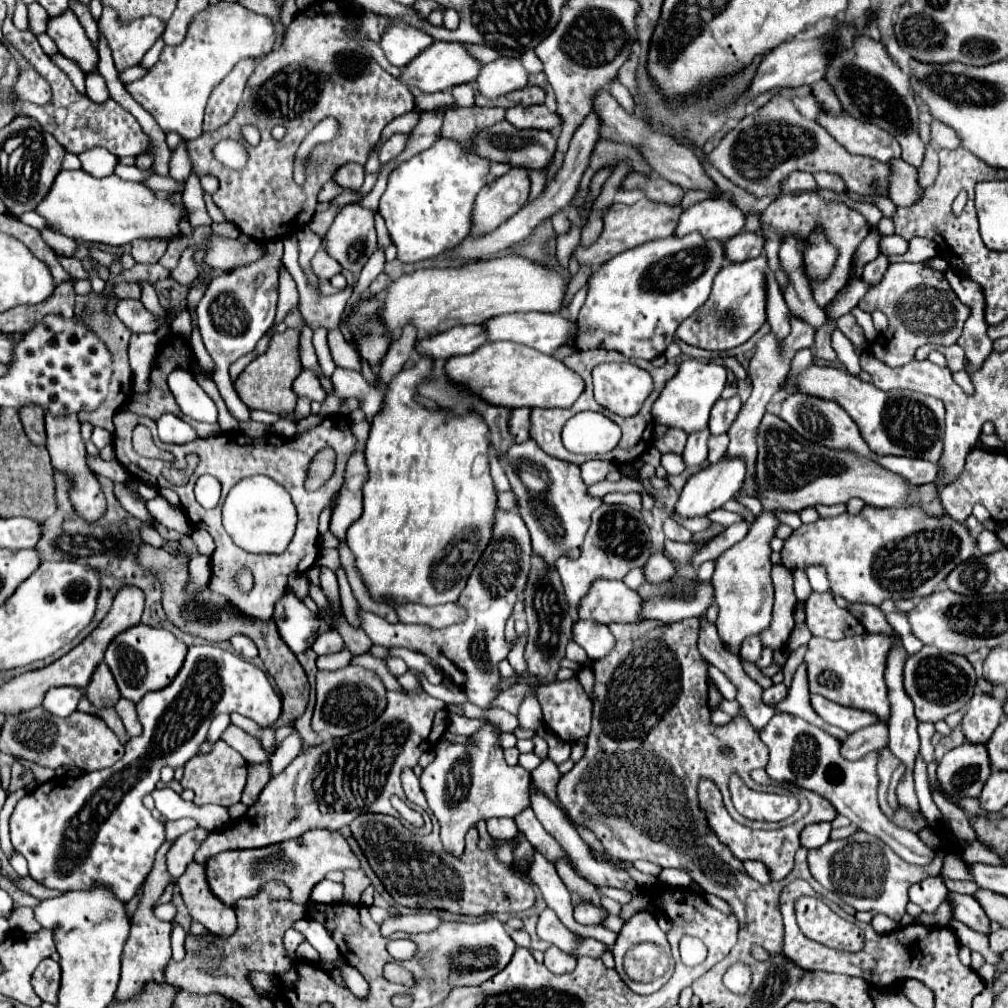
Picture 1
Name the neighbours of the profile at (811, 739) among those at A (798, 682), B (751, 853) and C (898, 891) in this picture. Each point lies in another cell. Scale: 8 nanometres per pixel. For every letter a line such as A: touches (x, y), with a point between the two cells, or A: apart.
A: touches (799, 717)
B: touches (828, 801)
C: touches (894, 851)

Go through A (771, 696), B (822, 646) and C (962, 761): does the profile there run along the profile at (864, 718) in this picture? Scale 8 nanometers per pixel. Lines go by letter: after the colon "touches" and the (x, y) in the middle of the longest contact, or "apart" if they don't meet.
A: apart
B: touches (846, 705)
C: apart

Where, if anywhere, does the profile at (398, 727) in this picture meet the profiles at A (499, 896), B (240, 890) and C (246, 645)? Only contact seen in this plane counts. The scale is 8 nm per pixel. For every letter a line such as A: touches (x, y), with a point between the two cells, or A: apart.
A: touches (366, 812)
B: touches (271, 844)
C: apart

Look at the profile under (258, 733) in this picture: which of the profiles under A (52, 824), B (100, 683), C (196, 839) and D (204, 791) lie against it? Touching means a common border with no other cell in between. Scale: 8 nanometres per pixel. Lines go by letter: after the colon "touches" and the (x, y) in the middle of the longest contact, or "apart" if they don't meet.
A: touches (251, 720)
B: apart
C: apart
D: apart

